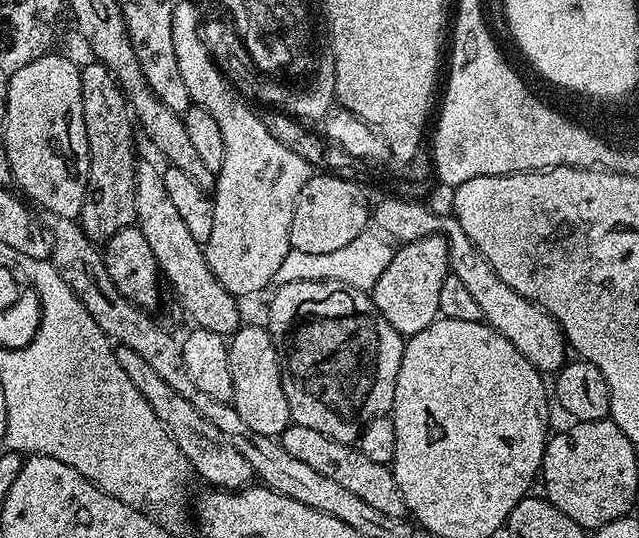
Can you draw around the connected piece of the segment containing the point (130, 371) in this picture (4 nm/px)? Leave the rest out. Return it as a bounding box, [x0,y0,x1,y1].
[115,346,255,492]

